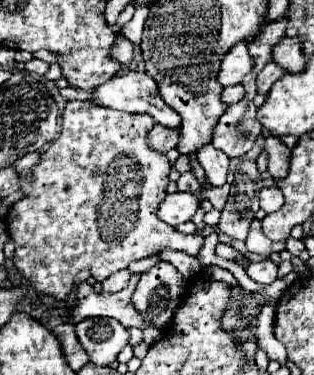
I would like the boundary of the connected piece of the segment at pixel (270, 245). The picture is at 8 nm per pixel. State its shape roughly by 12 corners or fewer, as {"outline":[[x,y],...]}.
{"outline":[[252,225],[246,248],[265,258],[284,249],[270,241],[260,225]]}

